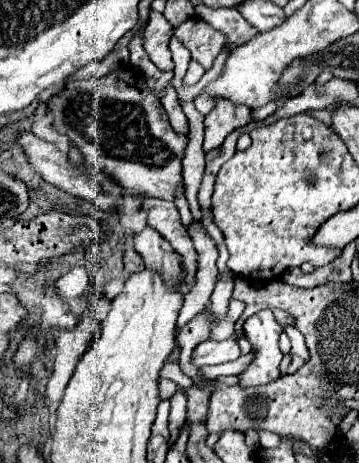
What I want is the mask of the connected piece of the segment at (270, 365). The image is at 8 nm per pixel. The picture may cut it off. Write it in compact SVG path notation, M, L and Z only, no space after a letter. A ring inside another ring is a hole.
M260 310L244 322L244 338L254 350L254 360L238 376L242 388L264 386L276 380L276 366L280 366L282 352L278 348L278 336L282 326L276 322L272 310Z

